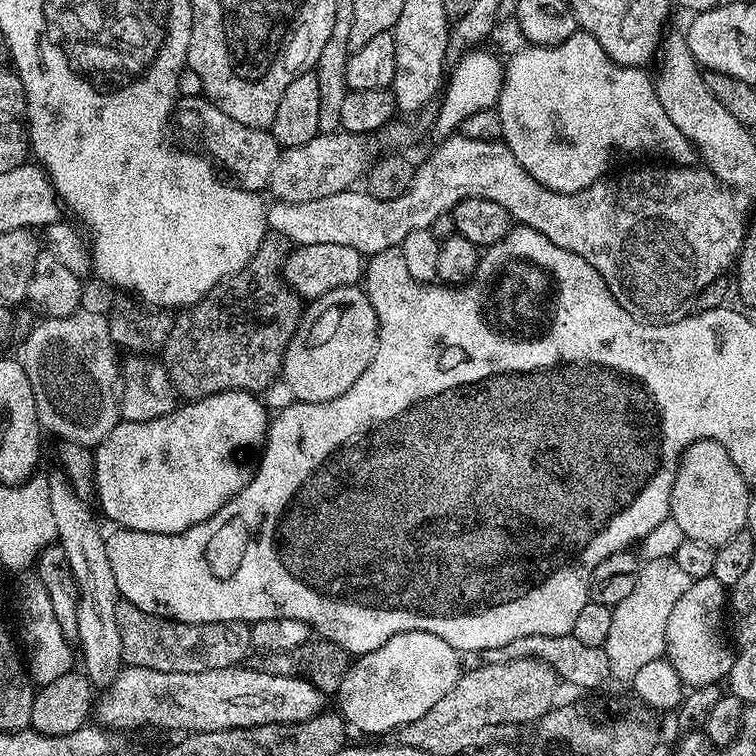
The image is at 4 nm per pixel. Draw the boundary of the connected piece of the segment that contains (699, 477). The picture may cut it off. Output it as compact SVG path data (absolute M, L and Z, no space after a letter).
M698 440L684 449L672 487L671 523L680 527L681 537L709 546L730 542L748 523L750 486L726 450L713 440Z

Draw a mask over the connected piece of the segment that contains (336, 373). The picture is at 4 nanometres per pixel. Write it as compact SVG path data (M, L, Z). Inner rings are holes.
M353 286L330 290L322 298L323 303L332 304L316 316L316 321L307 328L301 326L292 335L288 349L284 351L282 380L288 383L295 399L301 404L330 402L354 382L370 366L378 342L378 318L373 297L363 287Z

